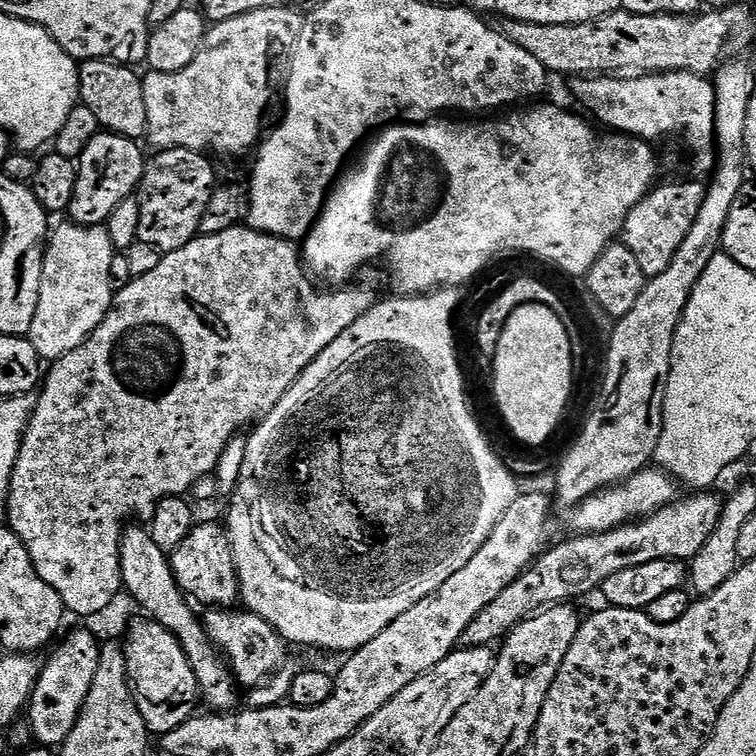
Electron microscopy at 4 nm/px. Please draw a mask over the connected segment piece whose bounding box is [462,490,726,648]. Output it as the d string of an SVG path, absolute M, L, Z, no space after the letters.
M700 490L688 494L692 496L685 500L677 498L654 514L634 520L631 524L620 524L605 532L572 534L569 540L561 544L553 543L521 572L513 584L498 594L498 598L494 598L494 602L490 602L486 610L482 610L482 614L470 622L470 626L466 626L463 647L482 647L491 645L491 640L503 641L527 616L553 604L576 602L579 596L595 588L597 591L606 578L618 574L618 570L630 570L630 566L646 566L646 562L659 560L691 562L706 546L724 515L725 501L720 501L714 493L712 490Z

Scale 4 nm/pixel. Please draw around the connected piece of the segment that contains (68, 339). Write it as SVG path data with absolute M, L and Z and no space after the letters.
M67 223L60 224L57 228L55 225L44 249L44 269L38 294L38 310L34 310L34 322L30 322L30 330L26 337L44 362L58 361L66 354L70 354L70 350L78 350L78 346L85 344L92 331L104 321L104 315L112 309L114 299L112 263L118 251L111 242L107 227Z

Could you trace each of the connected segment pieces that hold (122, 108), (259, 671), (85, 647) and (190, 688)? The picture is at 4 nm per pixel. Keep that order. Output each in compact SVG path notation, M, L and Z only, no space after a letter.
M85 60L79 65L80 87L78 100L83 107L94 114L97 125L109 132L116 132L120 136L140 138L144 136L144 103L142 102L141 77L135 76L133 69L127 64L118 64L114 60Z
M228 606L213 607L209 611L212 613L203 617L205 629L212 643L222 653L228 667L232 669L233 677L241 685L260 684L271 672L276 672L283 666L289 645L278 629L270 626L270 622L263 620L258 613L247 610L232 611L236 610Z
M76 628L62 640L55 645L56 653L43 661L26 709L26 722L32 728L33 741L40 746L63 746L66 738L70 738L70 730L74 730L82 714L86 694L90 694L90 686L94 686L94 674L98 674L101 641L96 640L94 633Z
M143 619L134 621L128 628L128 640L124 644L126 674L149 733L163 734L192 719L197 711L196 703L201 703L202 689L178 638L157 620Z

